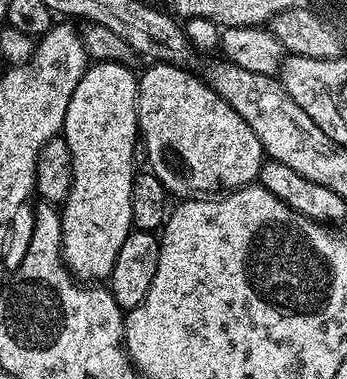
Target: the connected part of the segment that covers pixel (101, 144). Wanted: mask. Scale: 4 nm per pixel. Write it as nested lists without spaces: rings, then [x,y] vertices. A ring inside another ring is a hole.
[[[112,60],[92,63],[81,82],[77,82],[77,90],[73,90],[73,98],[69,98],[69,106],[65,110],[61,136],[69,146],[73,180],[71,192],[61,205],[63,262],[80,282],[106,281],[113,270],[113,262],[117,262],[121,242],[125,242],[127,235],[133,231],[131,195],[137,171],[135,148],[137,152],[139,119],[135,113],[135,99],[139,93],[139,82],[136,73],[131,73],[131,70],[128,65]]]

